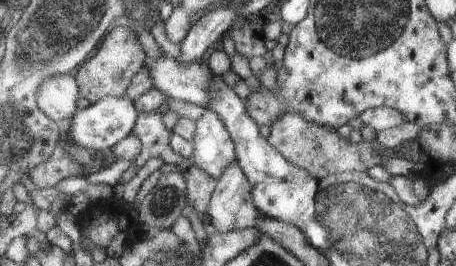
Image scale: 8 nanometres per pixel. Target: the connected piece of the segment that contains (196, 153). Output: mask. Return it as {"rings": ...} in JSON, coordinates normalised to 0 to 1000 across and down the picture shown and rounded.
{"rings":[[[447,398],[447,425],[430,451],[428,470],[417,605],[423,624],[439,628],[465,669],[478,673],[496,620],[520,605],[515,530],[491,474],[489,444],[454,398]]]}

